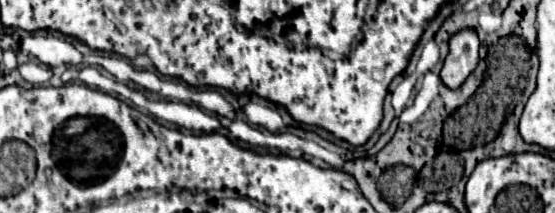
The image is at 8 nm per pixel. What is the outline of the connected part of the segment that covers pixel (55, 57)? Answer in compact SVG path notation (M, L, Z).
M31 33L21 35L21 49L35 55L41 63L45 63L49 67L57 67L57 65L73 61L73 55L77 51L73 47L73 43L69 43L61 37L35 37Z

